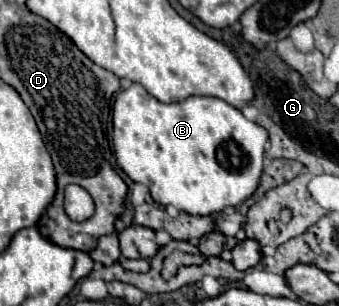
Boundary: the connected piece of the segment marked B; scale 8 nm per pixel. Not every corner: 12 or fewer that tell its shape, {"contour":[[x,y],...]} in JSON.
{"contour":[[118,91],[116,163],[210,215],[258,189],[268,131],[222,99]]}

